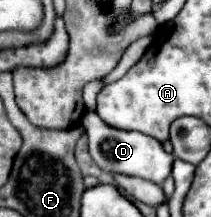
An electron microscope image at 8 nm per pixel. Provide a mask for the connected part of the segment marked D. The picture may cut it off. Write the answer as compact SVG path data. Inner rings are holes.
M94 111L84 113L80 123L86 127L86 135L88 135L88 143L90 143L90 155L102 171L120 173L120 175L128 175L128 177L140 177L140 179L146 179L146 181L152 181L158 185L170 175L174 157L168 155L162 149L162 143L156 141L154 137L138 133L138 131L114 129L114 127L106 125Z

